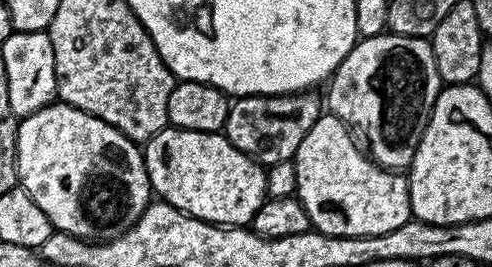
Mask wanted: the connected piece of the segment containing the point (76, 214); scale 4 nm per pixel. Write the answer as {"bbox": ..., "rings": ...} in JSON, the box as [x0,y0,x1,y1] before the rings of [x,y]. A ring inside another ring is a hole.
{"bbox":[16,102,152,242],"rings":[[[55,102],[21,117],[16,150],[20,186],[48,214],[51,229],[91,242],[115,240],[138,221],[152,202],[143,149],[120,130],[108,126],[108,122],[70,104]]]}

